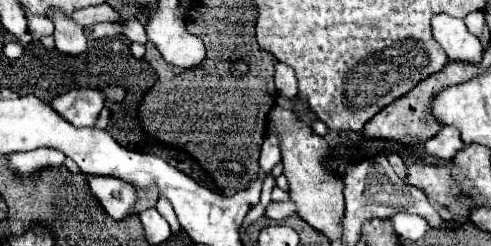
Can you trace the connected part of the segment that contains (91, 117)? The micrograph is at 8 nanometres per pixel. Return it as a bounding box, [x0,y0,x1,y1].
[51,85,125,127]

